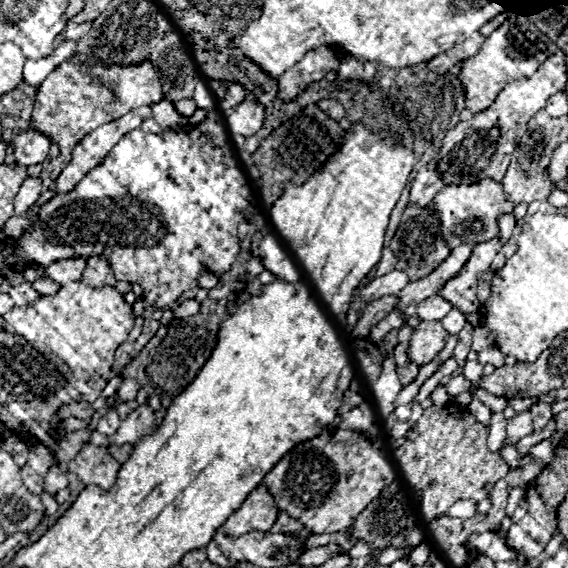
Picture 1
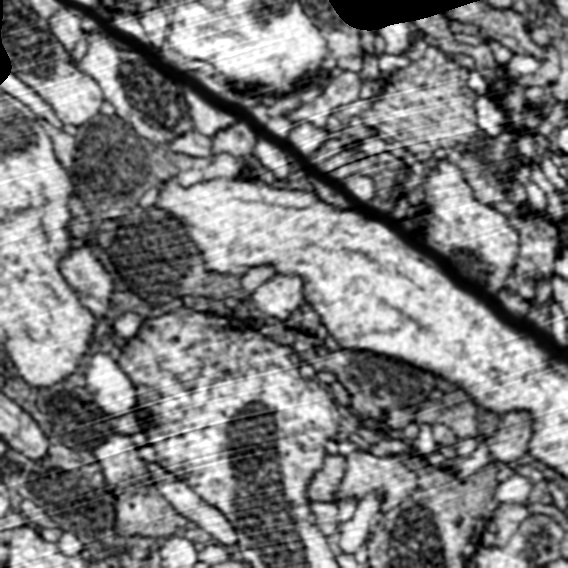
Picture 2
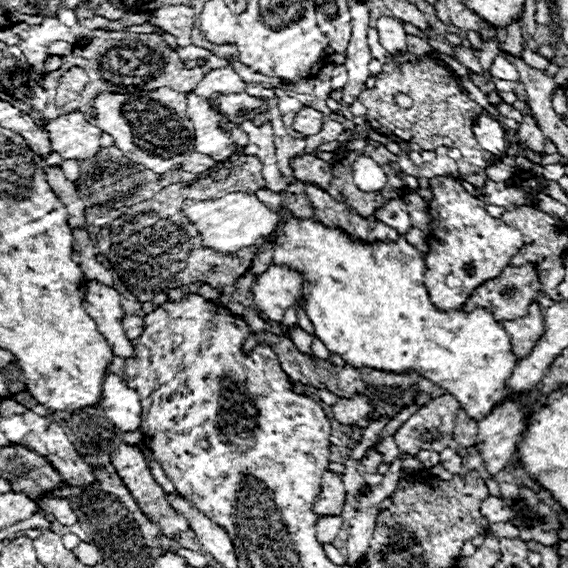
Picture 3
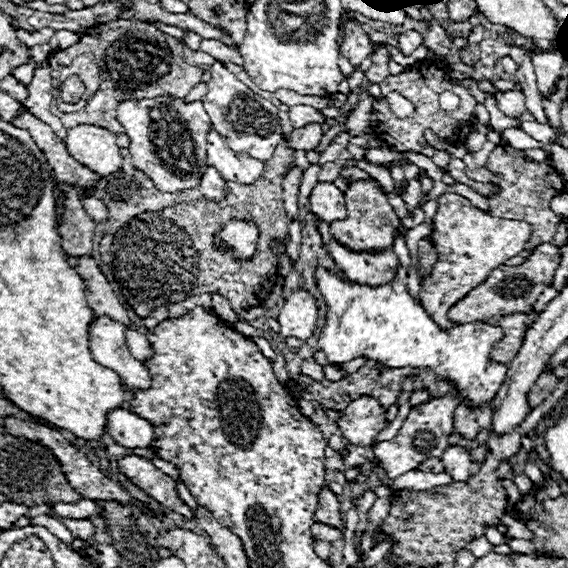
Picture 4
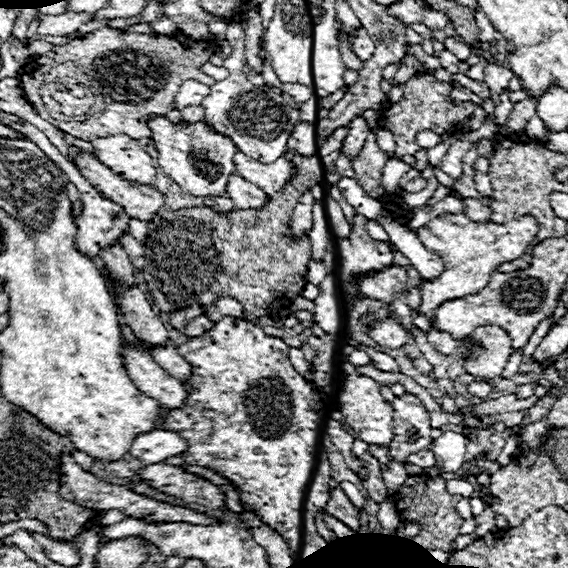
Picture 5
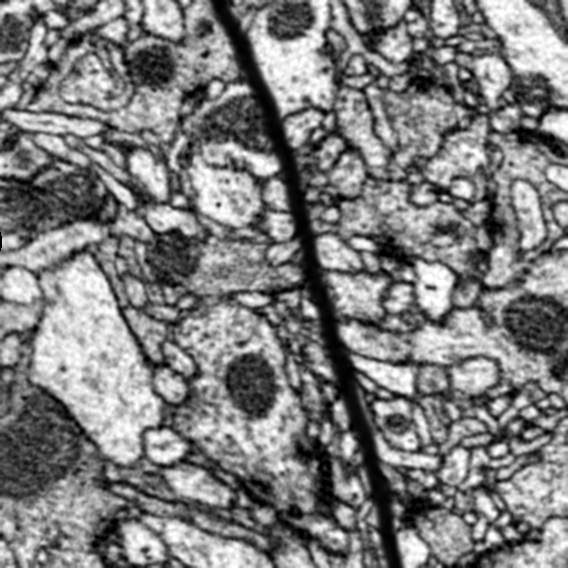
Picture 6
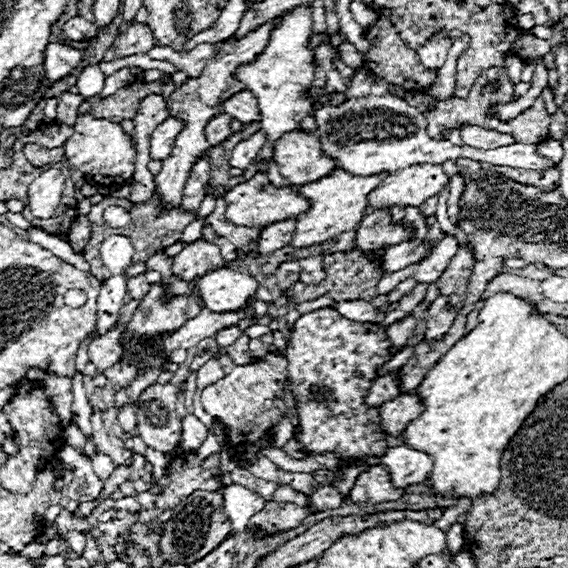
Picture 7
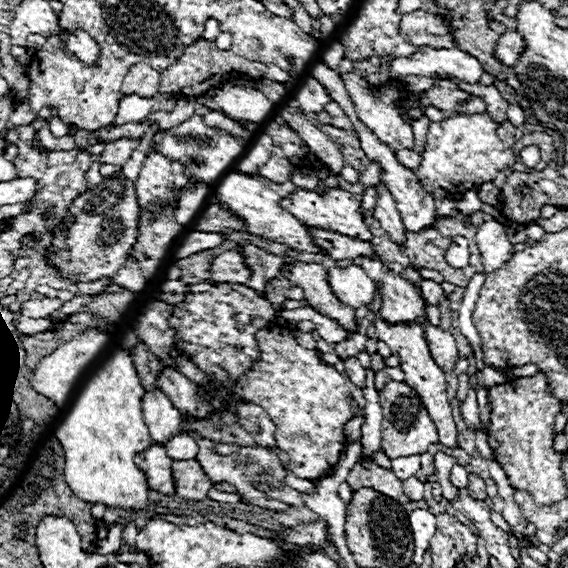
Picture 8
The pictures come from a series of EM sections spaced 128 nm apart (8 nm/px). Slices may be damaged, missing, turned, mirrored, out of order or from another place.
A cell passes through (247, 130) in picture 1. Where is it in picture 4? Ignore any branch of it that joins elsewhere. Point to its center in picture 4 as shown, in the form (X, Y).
(139, 345)

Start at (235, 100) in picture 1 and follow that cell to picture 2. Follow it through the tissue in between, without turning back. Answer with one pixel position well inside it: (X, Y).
(106, 381)

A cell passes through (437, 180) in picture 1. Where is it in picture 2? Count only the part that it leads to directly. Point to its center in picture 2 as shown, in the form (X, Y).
(193, 145)

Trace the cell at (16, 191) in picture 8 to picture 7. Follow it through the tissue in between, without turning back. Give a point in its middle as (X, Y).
(372, 135)

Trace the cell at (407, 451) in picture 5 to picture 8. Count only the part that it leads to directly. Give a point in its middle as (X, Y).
(406, 428)

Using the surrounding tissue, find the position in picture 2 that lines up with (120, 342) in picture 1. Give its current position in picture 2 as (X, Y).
(374, 447)

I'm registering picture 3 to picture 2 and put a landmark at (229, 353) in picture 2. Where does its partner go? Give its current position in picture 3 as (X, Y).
(213, 347)

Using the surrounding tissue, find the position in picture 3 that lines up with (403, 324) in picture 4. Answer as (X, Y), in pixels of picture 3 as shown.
(405, 315)

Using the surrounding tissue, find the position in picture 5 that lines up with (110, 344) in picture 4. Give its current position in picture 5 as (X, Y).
(131, 348)

